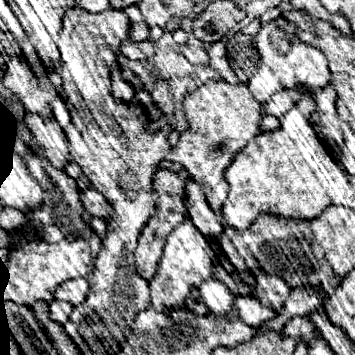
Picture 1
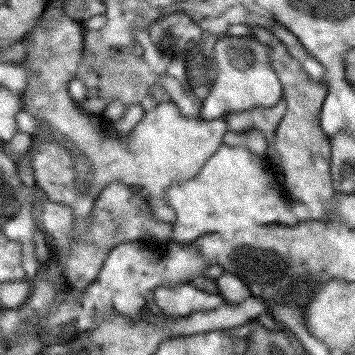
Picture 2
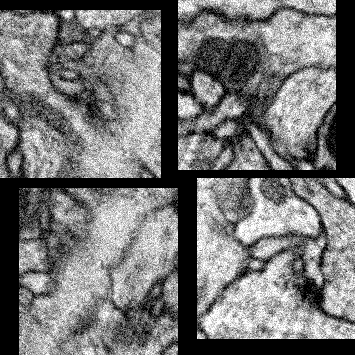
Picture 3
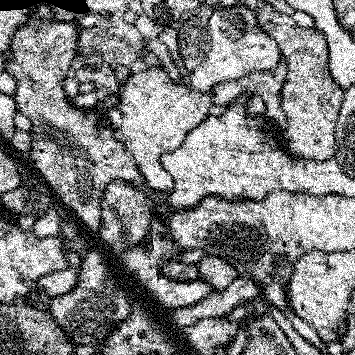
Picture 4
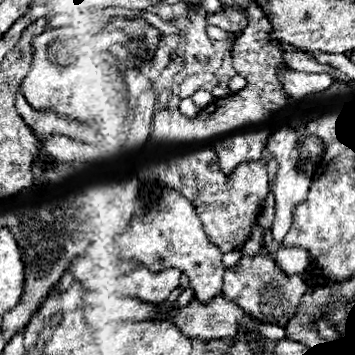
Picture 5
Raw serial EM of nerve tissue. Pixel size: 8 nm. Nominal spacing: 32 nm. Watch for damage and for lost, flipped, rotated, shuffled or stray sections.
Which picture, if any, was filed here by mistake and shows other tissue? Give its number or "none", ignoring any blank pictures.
none

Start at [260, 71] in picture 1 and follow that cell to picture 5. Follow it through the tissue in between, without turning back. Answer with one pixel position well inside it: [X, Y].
[58, 81]

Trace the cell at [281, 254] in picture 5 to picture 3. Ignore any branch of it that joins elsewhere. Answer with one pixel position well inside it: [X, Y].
[40, 283]

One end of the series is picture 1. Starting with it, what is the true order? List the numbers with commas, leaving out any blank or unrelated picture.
1, 3, 4, 2, 5

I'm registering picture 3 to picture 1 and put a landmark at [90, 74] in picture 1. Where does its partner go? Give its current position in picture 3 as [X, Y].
[25, 71]

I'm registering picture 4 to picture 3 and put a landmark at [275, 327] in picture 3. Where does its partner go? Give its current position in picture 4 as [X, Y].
[242, 171]

